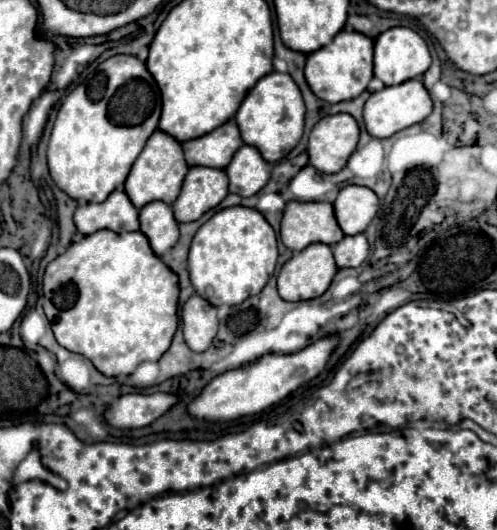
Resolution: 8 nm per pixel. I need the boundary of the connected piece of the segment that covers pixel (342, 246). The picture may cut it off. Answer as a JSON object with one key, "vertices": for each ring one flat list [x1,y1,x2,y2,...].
{"vertices":[[357,234,357,236,345,236,341,242,331,246,335,262,339,268,347,268,347,266,361,266,369,254,369,242,365,238,365,234]]}

